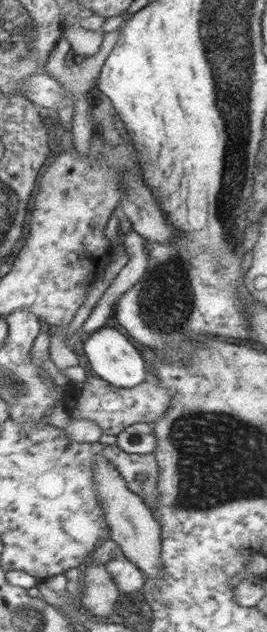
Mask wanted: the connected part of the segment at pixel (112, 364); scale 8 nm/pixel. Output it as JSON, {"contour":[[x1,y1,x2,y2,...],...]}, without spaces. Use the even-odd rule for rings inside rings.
{"contour":[[104,326,92,333,92,335,83,343,84,355,90,362,93,373,98,378,106,380,116,387,136,387,139,383,151,377,151,373,146,370,145,350,137,345,131,338,126,336,125,332,120,332,111,326]]}

